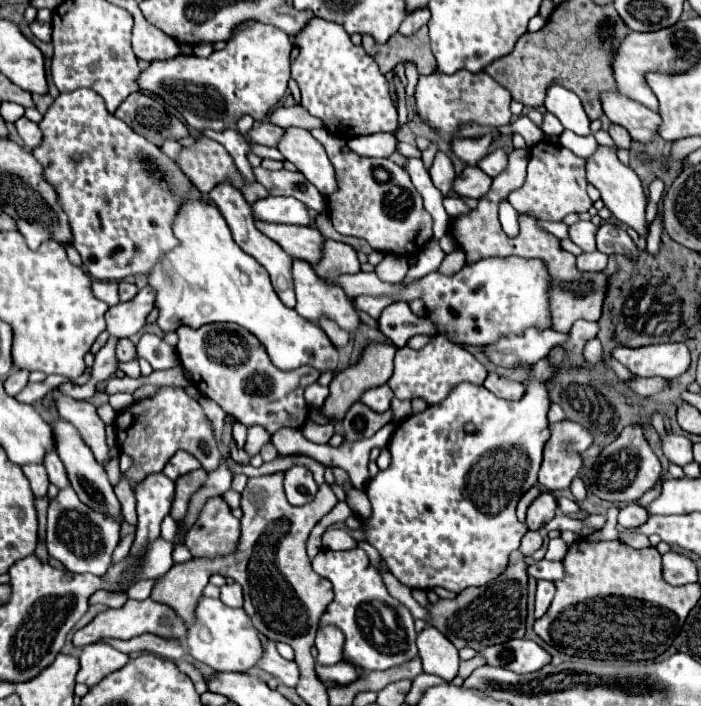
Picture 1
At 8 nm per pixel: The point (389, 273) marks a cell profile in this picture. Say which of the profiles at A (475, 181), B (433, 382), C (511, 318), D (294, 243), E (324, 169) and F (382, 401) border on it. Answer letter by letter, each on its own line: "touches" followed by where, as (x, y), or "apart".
A: apart
B: apart
C: touches (384, 280)
D: apart
E: apart
F: apart

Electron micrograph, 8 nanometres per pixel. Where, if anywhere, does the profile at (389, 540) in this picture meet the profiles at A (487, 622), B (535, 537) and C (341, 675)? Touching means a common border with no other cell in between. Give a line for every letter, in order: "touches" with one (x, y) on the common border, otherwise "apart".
A: touches (493, 578)
B: touches (521, 538)
C: apart

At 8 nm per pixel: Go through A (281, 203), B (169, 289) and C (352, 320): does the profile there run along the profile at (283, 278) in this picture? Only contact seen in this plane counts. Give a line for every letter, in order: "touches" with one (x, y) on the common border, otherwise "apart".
A: touches (251, 212)
B: touches (251, 257)
C: touches (293, 282)

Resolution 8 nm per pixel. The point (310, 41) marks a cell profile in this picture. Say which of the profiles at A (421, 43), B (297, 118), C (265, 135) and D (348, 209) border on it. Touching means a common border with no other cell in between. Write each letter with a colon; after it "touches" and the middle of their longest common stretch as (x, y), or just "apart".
A: touches (373, 59)
B: touches (313, 115)
C: apart
D: touches (334, 134)

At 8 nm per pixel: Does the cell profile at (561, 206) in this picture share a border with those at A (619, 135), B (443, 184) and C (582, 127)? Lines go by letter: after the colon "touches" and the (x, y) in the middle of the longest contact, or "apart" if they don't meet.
A: apart
B: apart
C: apart

